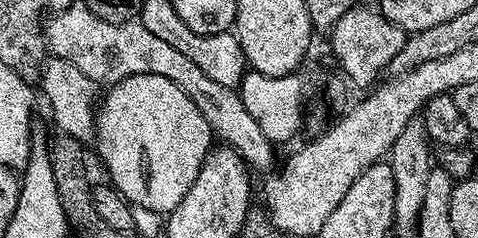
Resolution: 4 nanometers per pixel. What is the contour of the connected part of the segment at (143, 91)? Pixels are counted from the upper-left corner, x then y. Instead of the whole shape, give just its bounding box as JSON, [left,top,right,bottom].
[95,73,214,216]

